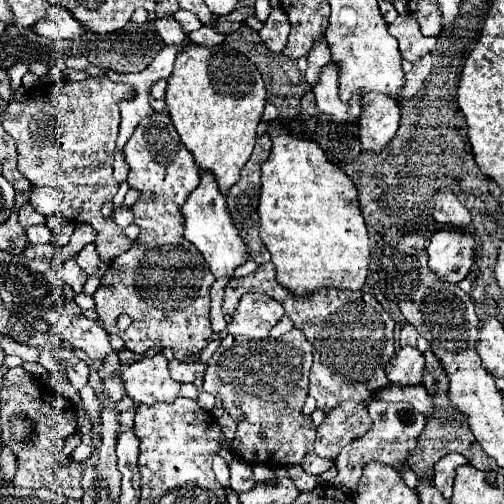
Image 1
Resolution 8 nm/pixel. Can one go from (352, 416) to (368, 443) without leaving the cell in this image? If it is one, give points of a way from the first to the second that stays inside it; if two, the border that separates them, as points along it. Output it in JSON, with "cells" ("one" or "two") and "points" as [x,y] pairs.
{"cells":"two","points":[[335,460],[346,445],[349,445],[352,441],[366,433],[367,430],[371,429],[371,417],[368,413],[368,408]]}

